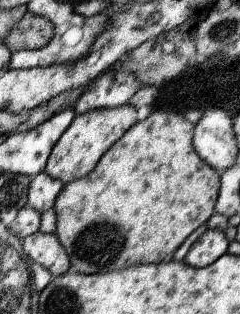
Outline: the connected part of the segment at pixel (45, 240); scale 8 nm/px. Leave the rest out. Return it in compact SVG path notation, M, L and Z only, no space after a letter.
M39 231L25 237L22 241L22 251L26 253L27 259L43 265L54 278L69 271L69 254L54 233Z

